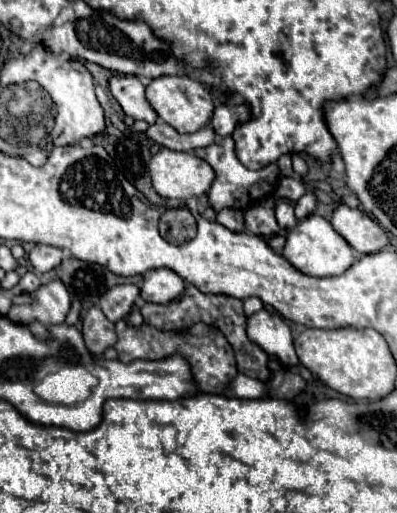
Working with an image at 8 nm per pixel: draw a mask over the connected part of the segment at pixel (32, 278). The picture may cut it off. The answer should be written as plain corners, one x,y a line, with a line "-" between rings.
27,272
23,278
21,278
21,282
19,282
19,286
17,286
17,290
19,292
35,292
37,288
41,286
41,280
33,274
33,272

